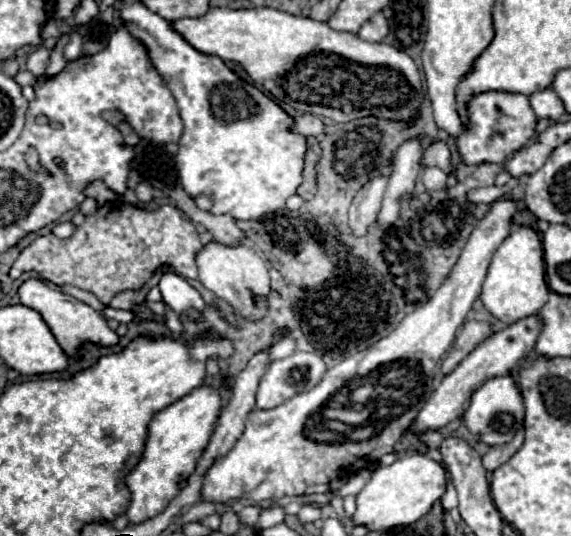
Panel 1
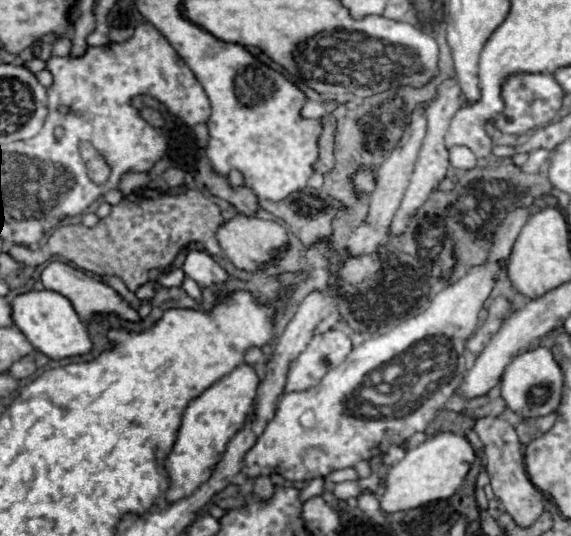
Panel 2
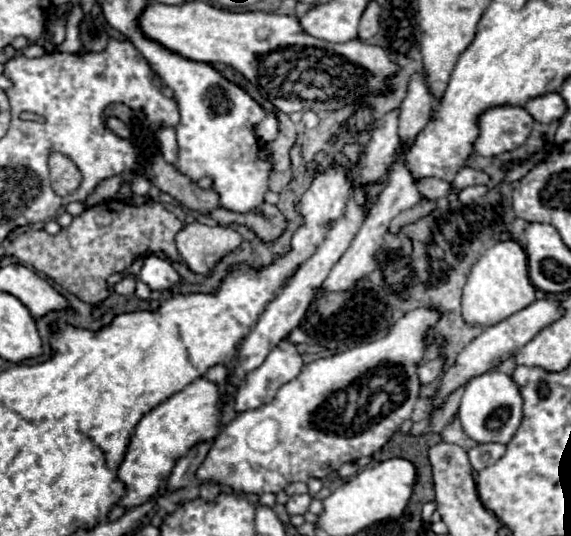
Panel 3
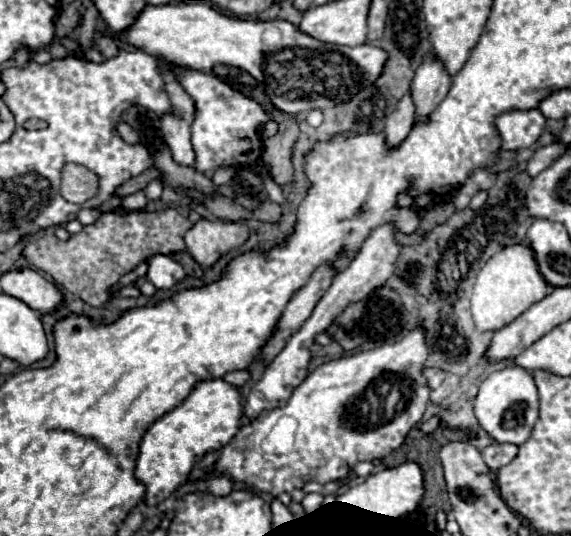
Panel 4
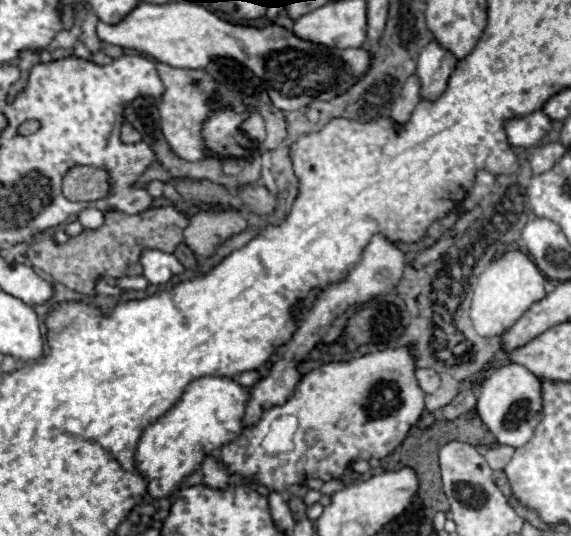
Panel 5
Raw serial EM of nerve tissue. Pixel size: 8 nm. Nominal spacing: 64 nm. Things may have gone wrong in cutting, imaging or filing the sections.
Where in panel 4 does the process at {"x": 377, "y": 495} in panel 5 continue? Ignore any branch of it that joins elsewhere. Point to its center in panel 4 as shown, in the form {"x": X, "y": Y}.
{"x": 394, "y": 493}

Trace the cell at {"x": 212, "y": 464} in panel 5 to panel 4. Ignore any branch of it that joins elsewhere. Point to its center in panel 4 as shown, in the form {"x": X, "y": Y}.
{"x": 220, "y": 486}

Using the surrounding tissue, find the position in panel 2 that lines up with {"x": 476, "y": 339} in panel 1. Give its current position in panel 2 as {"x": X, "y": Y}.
{"x": 506, "y": 314}

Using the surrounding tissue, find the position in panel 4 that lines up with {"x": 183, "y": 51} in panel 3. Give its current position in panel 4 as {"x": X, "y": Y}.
{"x": 190, "y": 55}

